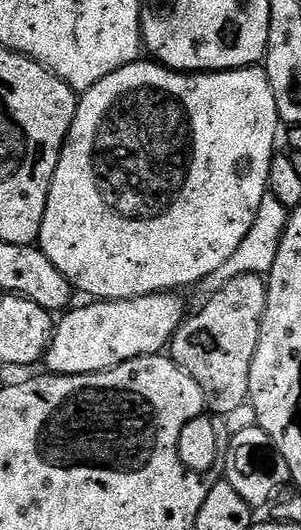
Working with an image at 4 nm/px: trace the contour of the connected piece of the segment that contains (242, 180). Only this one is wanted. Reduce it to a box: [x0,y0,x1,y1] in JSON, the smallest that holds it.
[38,58,281,301]

